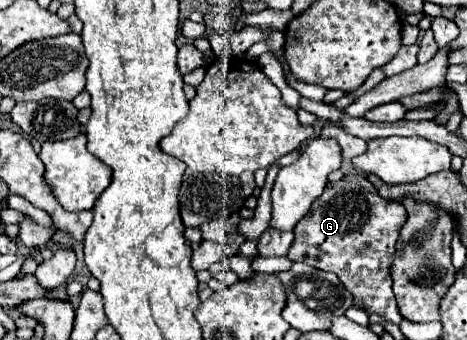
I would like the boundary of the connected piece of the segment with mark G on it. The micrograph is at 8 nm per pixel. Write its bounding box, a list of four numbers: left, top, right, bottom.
[288,174,406,324]

